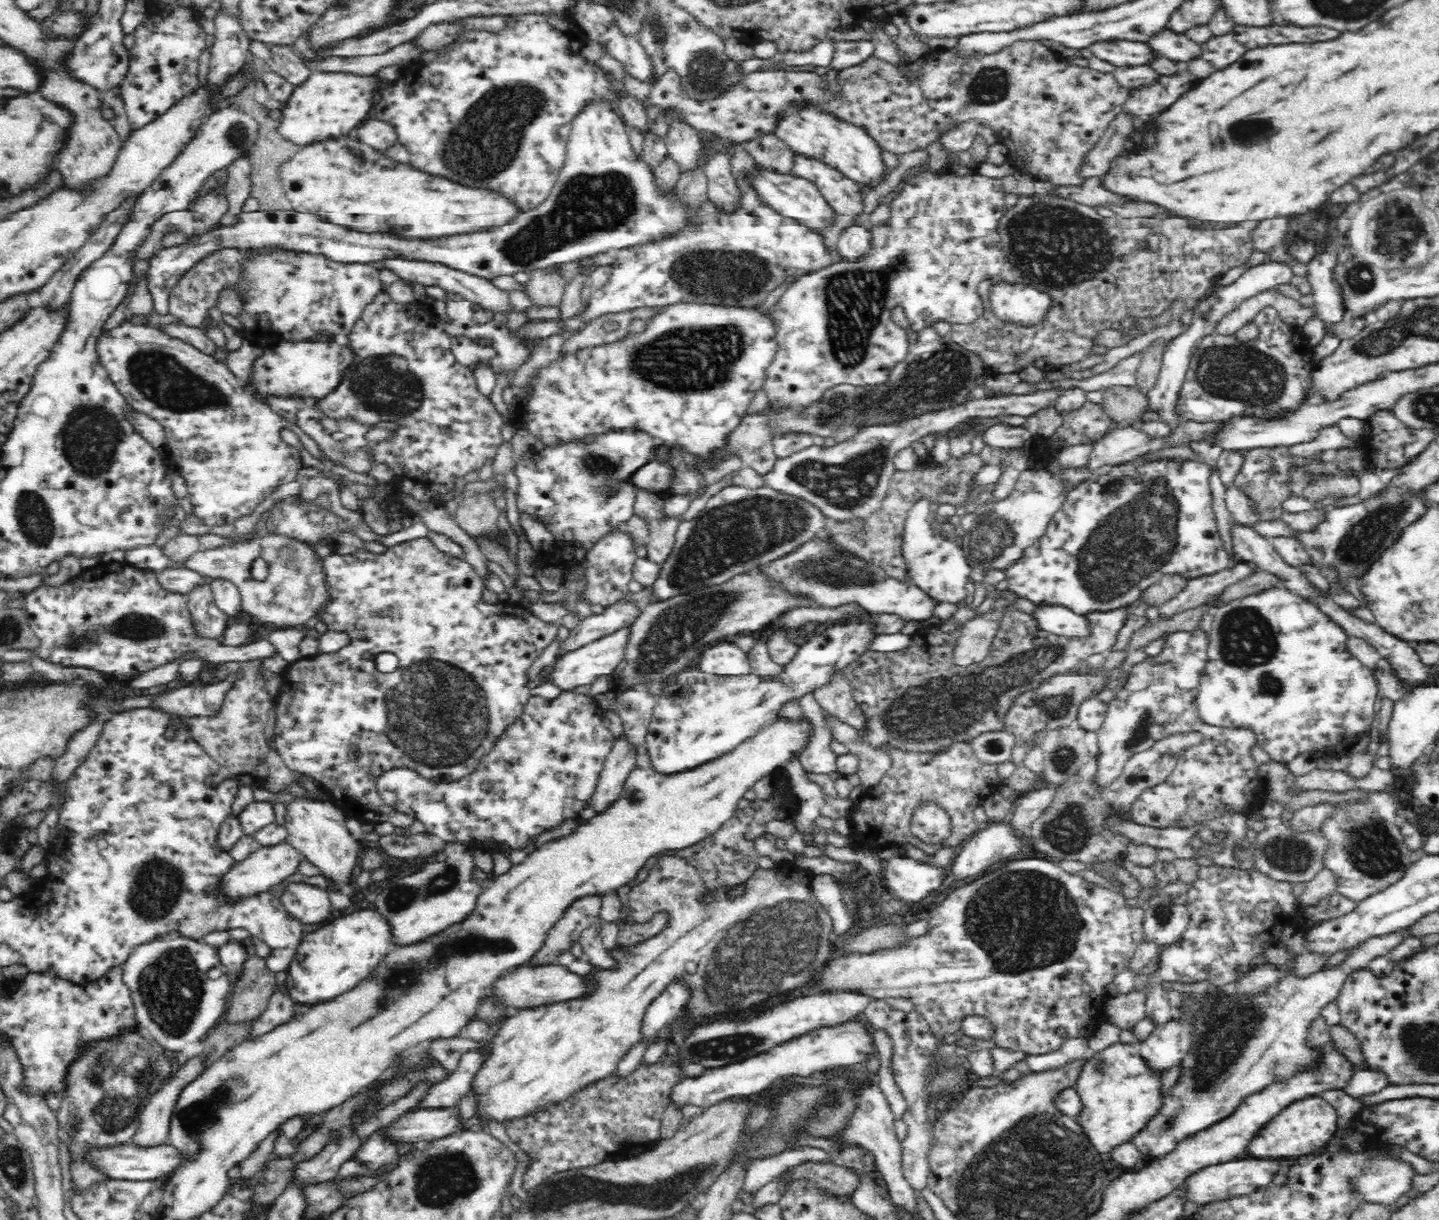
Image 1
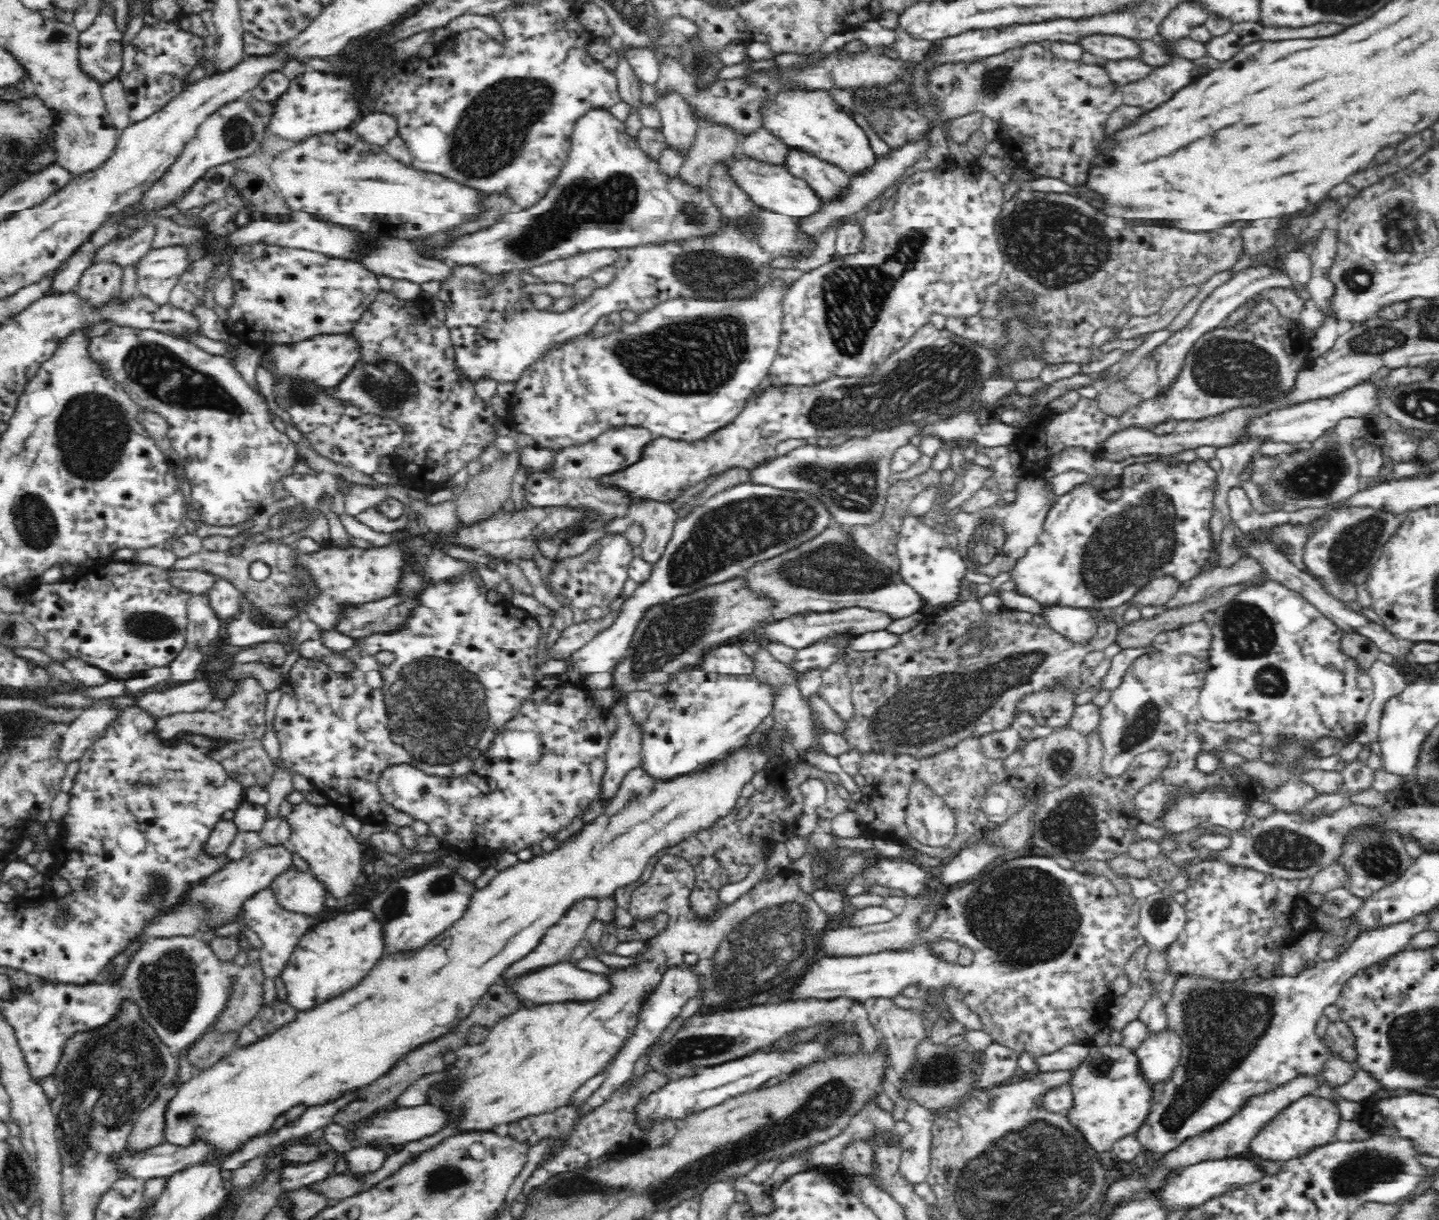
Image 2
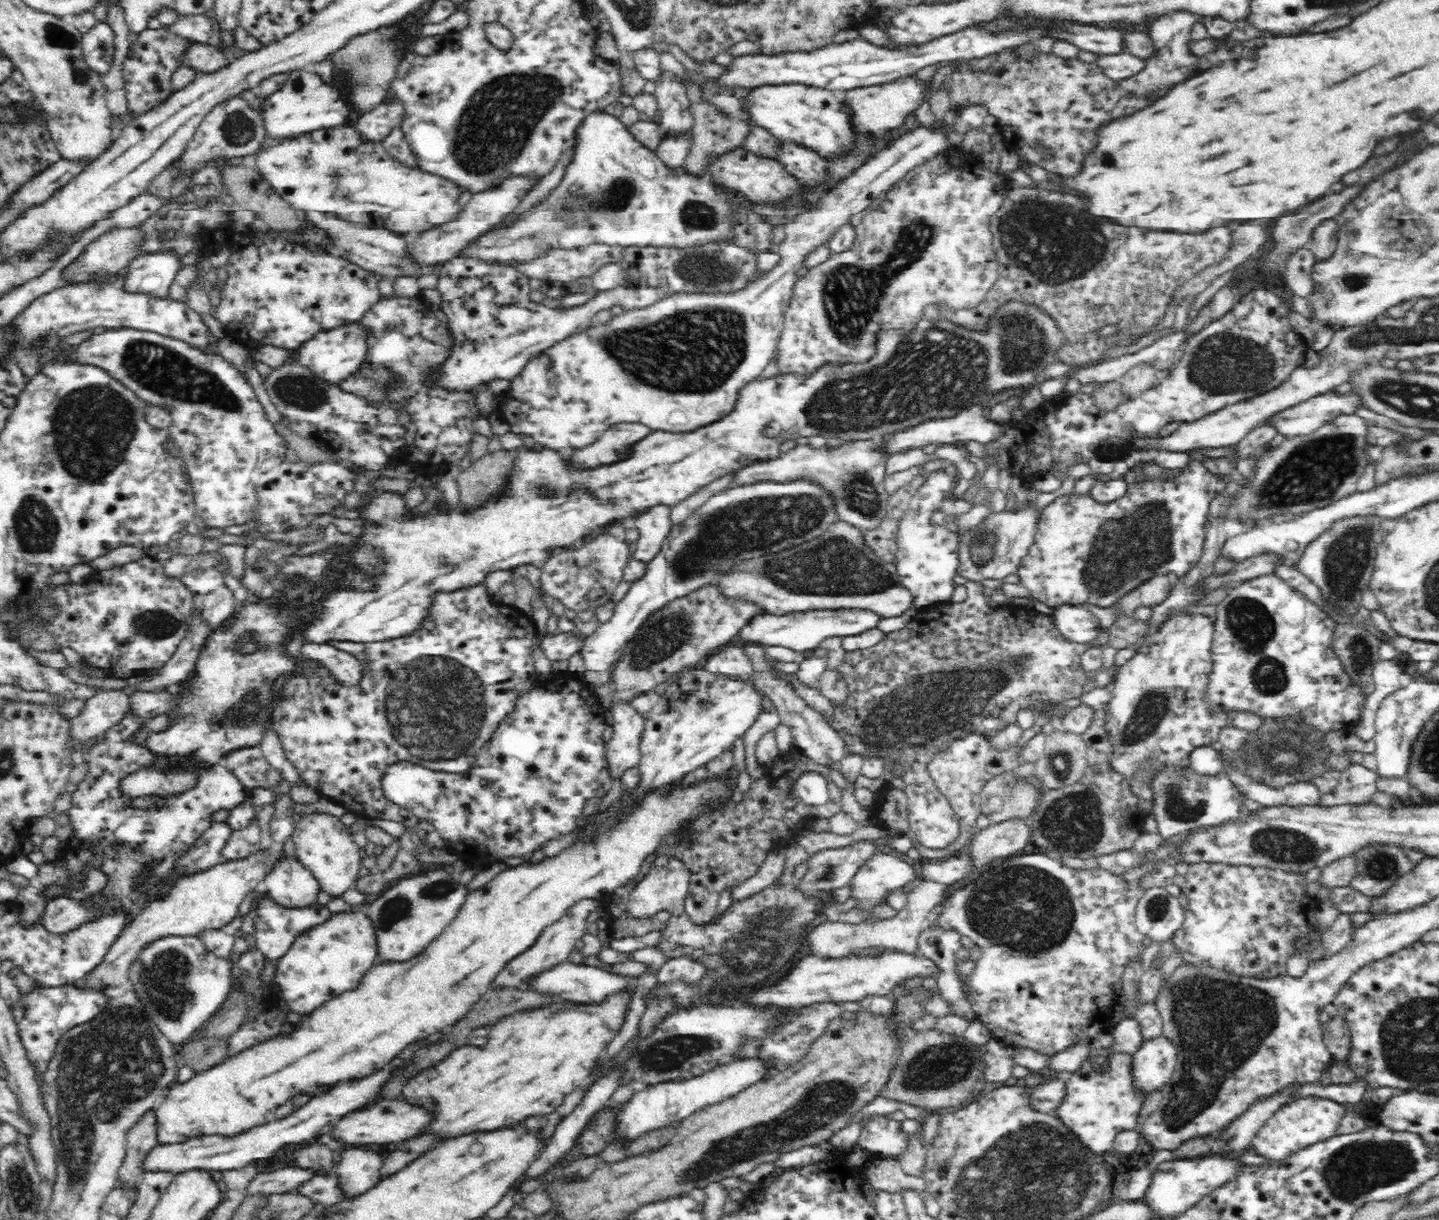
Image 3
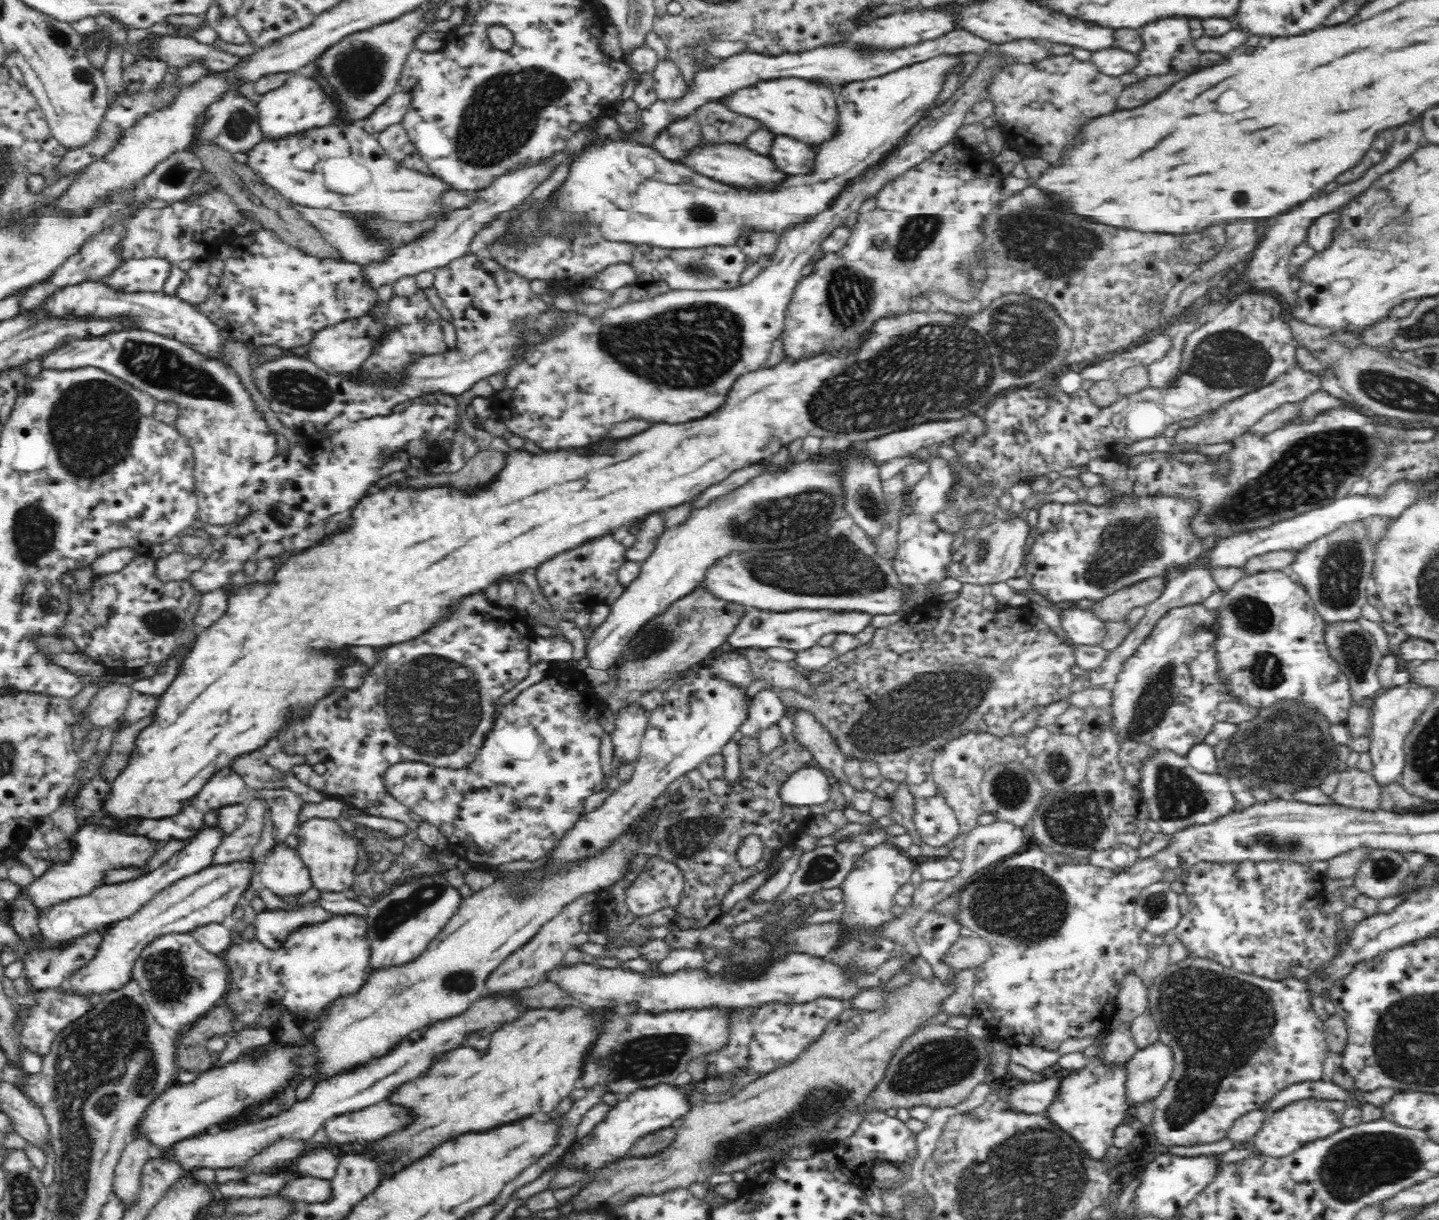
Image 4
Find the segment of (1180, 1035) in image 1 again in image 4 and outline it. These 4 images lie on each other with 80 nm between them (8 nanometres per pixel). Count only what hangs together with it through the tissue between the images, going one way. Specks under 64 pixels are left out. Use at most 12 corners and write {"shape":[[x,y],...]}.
{"shape":[[1160,1041],[1125,1064],[1131,1106],[1152,1102],[1170,1078],[1173,1052]]}

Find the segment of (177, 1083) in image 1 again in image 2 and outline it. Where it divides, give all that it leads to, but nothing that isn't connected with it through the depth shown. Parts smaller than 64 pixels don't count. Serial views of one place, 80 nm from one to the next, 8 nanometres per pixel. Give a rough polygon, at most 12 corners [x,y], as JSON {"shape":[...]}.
{"shape":[[167,1092],[142,1110],[130,1132],[130,1153],[165,1142]]}

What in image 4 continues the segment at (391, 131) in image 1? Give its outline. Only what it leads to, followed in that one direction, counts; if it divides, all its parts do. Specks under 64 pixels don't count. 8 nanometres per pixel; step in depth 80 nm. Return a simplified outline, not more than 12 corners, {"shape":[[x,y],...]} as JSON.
{"shape":[[398,88],[366,118],[376,135],[409,112],[412,91]]}

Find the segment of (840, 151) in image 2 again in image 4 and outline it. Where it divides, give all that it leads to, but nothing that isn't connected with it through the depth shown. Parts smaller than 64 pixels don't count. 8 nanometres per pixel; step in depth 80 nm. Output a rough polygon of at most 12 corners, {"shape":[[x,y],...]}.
{"shape":[[798,75],[717,101],[810,145],[835,129],[832,90]]}

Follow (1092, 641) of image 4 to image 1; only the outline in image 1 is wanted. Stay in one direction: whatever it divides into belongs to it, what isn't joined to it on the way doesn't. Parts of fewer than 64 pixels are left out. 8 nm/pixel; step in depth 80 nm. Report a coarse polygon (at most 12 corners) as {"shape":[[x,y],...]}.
{"shape":[[1040,605],[1032,615],[1056,636],[1087,638],[1090,619],[1068,607]]}

